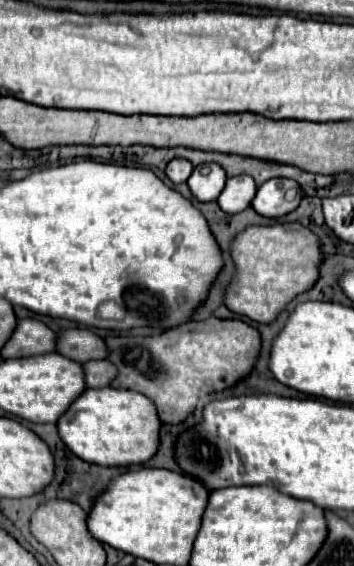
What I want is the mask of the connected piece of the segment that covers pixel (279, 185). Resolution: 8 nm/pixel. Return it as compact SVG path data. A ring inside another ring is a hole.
M269 179L257 189L253 209L263 217L283 217L295 211L301 203L301 187L293 179Z

